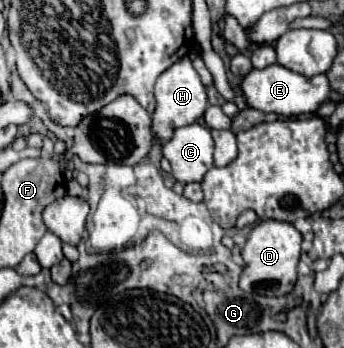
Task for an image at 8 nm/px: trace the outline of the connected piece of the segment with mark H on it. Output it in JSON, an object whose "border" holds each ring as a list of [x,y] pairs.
{"border":[[[184,56],[180,62],[172,64],[164,74],[160,74],[154,86],[154,94],[156,94],[156,110],[152,114],[152,134],[160,144],[166,144],[172,138],[176,128],[194,124],[198,118],[202,118],[208,106],[206,88],[198,72],[192,68],[192,62],[188,56]]]}

